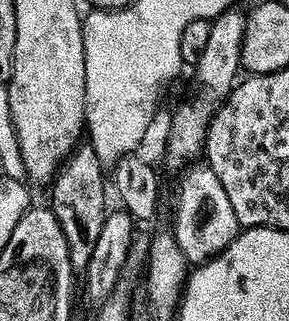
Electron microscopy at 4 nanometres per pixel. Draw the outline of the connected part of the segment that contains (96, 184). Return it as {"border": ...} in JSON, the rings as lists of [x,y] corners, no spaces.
{"border":[[[81,146],[68,157],[50,188],[52,191],[50,207],[56,213],[62,232],[66,234],[72,269],[78,274],[84,274],[90,266],[98,238],[102,237],[102,230],[110,213],[104,172],[106,172],[105,165],[100,163],[95,150],[90,146]]]}

